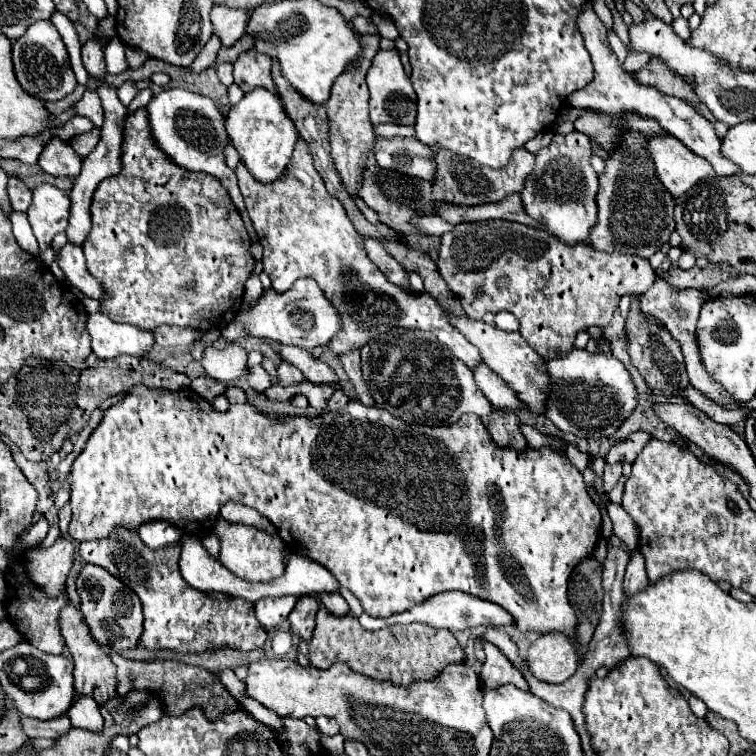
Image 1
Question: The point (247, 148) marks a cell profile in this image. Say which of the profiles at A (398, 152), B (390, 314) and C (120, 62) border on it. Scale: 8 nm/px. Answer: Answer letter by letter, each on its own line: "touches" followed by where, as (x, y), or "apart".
A: apart
B: touches (258, 179)
C: apart

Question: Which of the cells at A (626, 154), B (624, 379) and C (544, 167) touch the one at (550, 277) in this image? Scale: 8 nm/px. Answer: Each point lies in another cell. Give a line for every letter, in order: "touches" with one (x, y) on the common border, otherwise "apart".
A: touches (608, 253)
B: touches (559, 350)
C: touches (561, 239)

